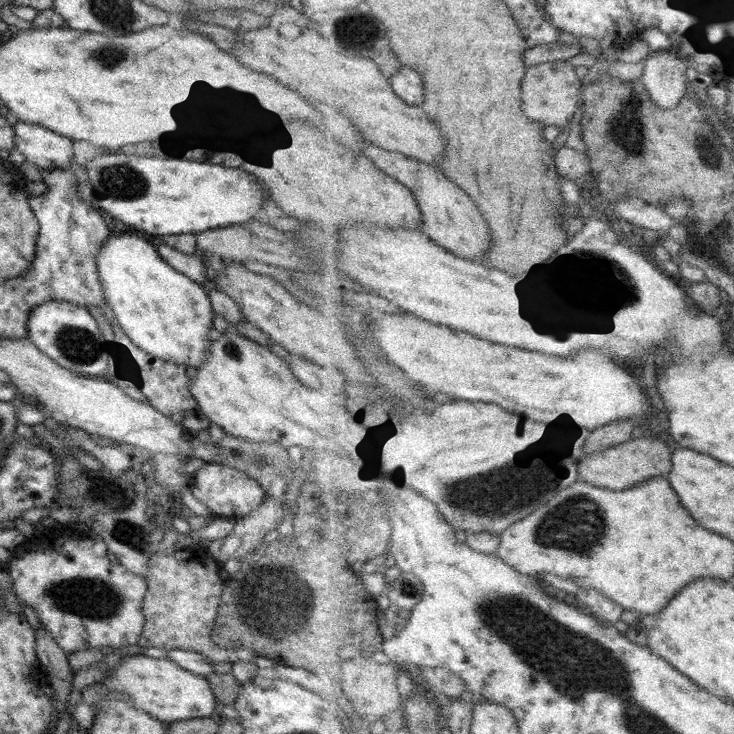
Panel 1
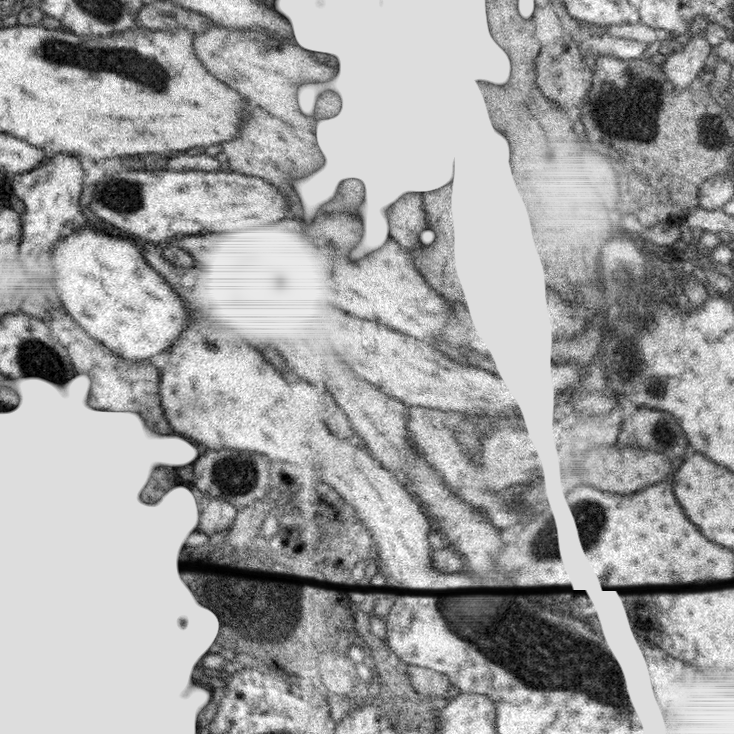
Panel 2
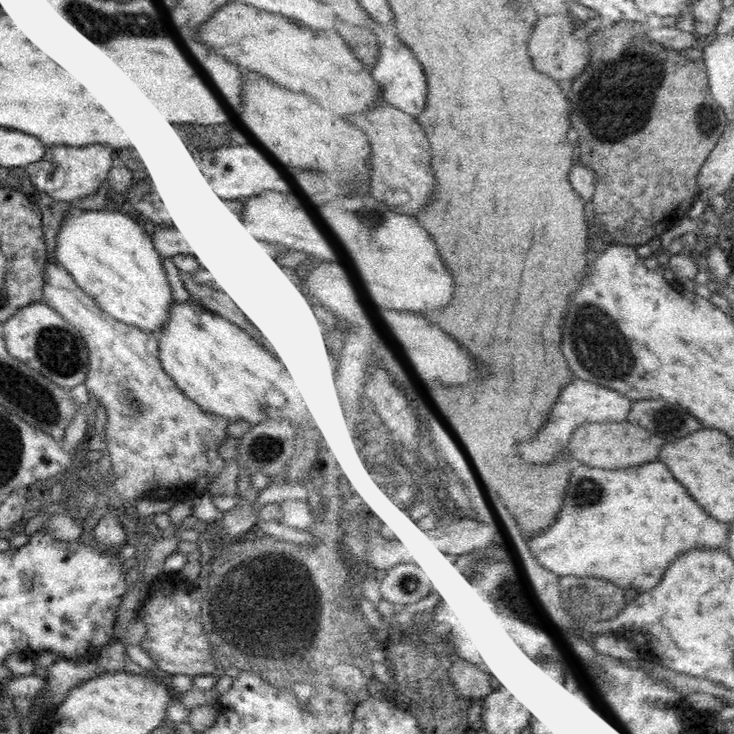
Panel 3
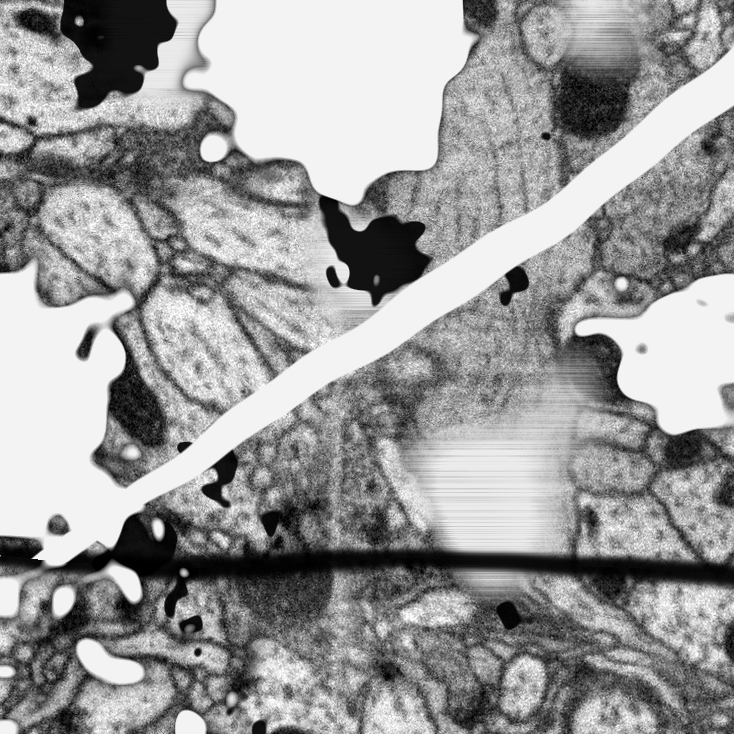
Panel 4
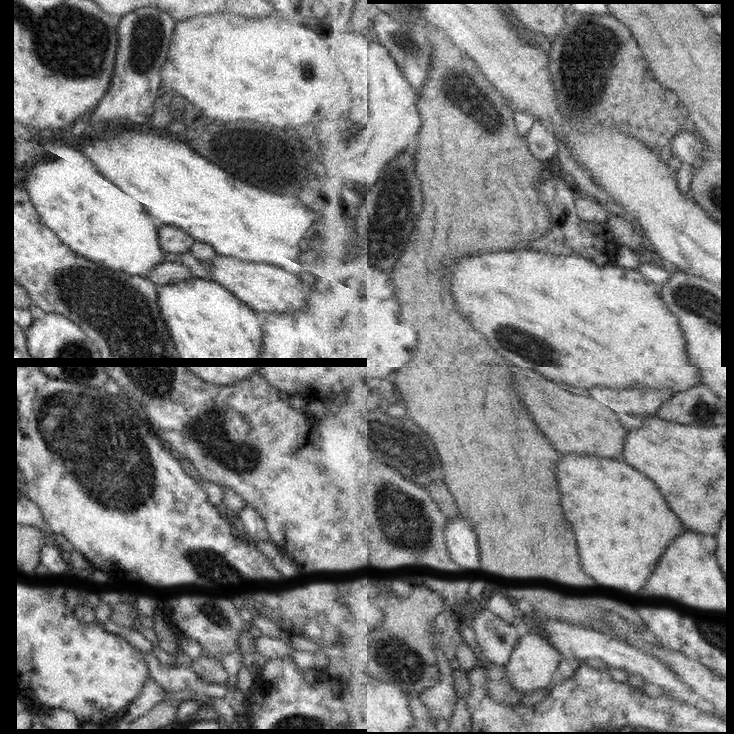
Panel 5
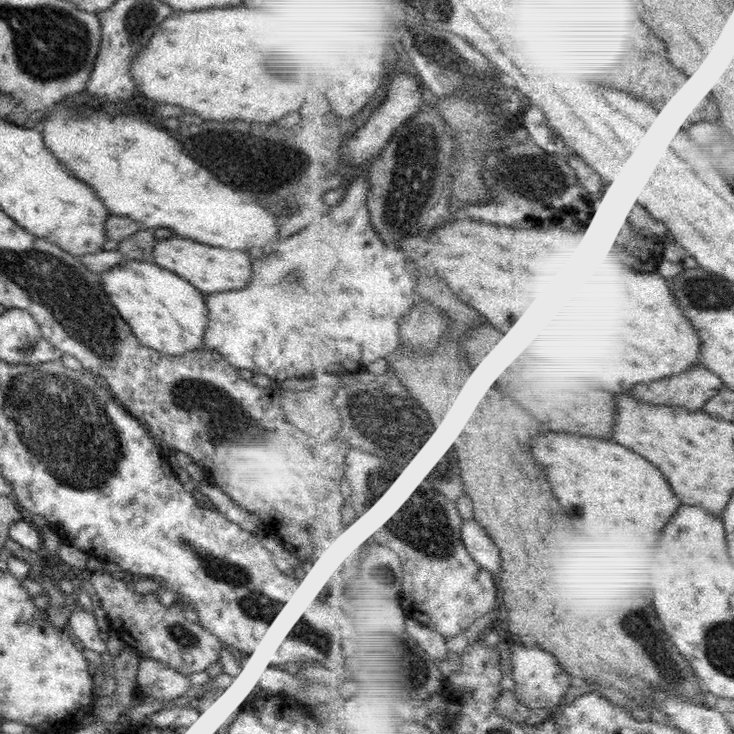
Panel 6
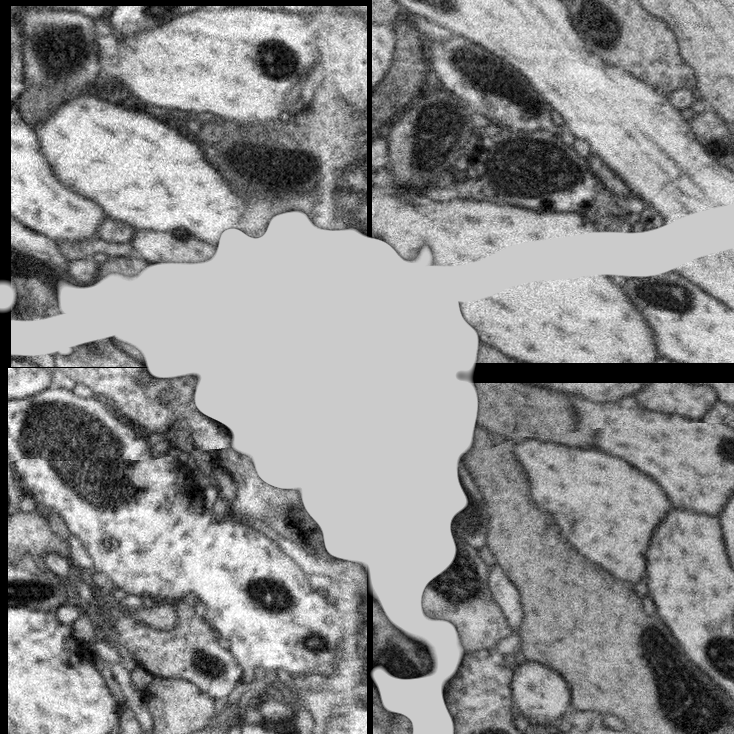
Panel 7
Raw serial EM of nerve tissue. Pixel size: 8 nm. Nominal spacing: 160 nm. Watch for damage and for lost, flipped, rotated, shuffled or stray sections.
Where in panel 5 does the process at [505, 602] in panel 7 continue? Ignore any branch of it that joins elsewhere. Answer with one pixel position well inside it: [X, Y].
[461, 539]

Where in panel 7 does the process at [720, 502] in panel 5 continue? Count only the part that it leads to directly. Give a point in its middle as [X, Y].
[700, 460]

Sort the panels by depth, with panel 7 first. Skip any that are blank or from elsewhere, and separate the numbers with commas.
7, 6, 5, 4, 3, 2, 1

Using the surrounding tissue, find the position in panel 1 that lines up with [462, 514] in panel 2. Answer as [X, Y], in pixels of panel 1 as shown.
[471, 500]

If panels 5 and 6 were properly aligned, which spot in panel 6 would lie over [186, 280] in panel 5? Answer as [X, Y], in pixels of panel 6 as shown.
[148, 267]

